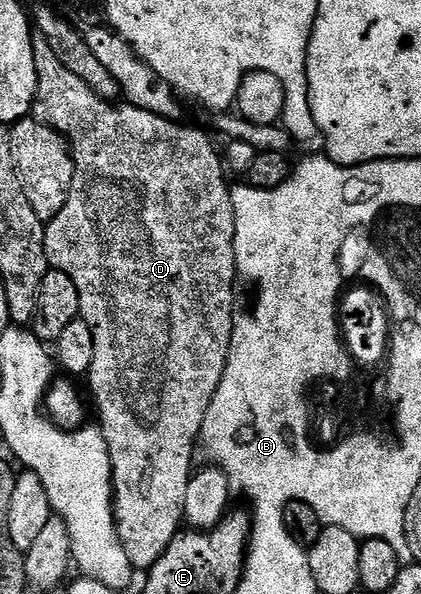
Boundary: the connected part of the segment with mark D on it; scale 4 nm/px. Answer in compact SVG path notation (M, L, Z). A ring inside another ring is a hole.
M35 35L34 66L38 76L35 90L35 101L32 104L31 117L49 125L64 136L72 149L74 166L74 182L70 186L70 194L66 198L66 206L60 213L47 221L45 227L45 252L49 265L55 271L66 274L74 286L78 286L80 299L79 319L84 320L94 338L94 358L86 381L92 387L92 400L96 403L96 412L100 415L98 427L106 438L106 446L110 450L110 466L112 467L112 513L116 515L118 538L126 550L126 558L130 558L133 569L147 570L166 554L166 546L170 546L173 538L182 530L185 523L186 486L190 486L194 475L192 455L198 452L197 444L202 430L202 422L206 422L206 410L210 410L210 402L214 402L214 394L218 390L218 382L222 382L222 374L226 370L226 358L232 349L232 329L234 315L232 307L236 304L236 288L238 273L236 255L234 254L234 206L232 205L232 188L228 184L229 177L220 153L214 148L211 140L200 130L182 126L183 123L155 116L150 111L142 110L129 104L115 104L94 94L86 82L63 66L44 36Z

